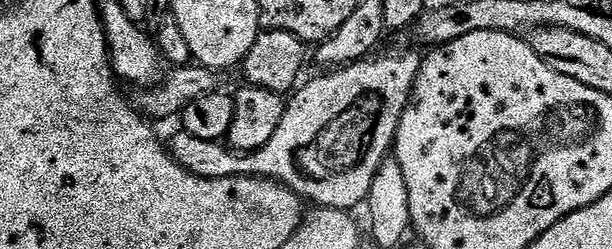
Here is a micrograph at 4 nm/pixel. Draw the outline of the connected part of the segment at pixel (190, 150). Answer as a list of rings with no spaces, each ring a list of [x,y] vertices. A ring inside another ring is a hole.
[[[419,53],[384,54],[381,58],[376,57],[369,56],[362,62],[353,62],[351,66],[324,72],[321,78],[316,78],[313,82],[305,81],[287,99],[282,124],[278,124],[278,132],[274,132],[274,136],[270,136],[270,140],[260,150],[241,152],[233,150],[223,141],[198,140],[198,136],[190,136],[180,130],[168,142],[169,154],[182,168],[186,168],[186,172],[194,176],[210,180],[270,178],[293,190],[302,200],[316,202],[312,204],[317,207],[355,211],[356,205],[360,206],[366,202],[379,166],[393,153],[398,124],[412,96],[422,61]]]

